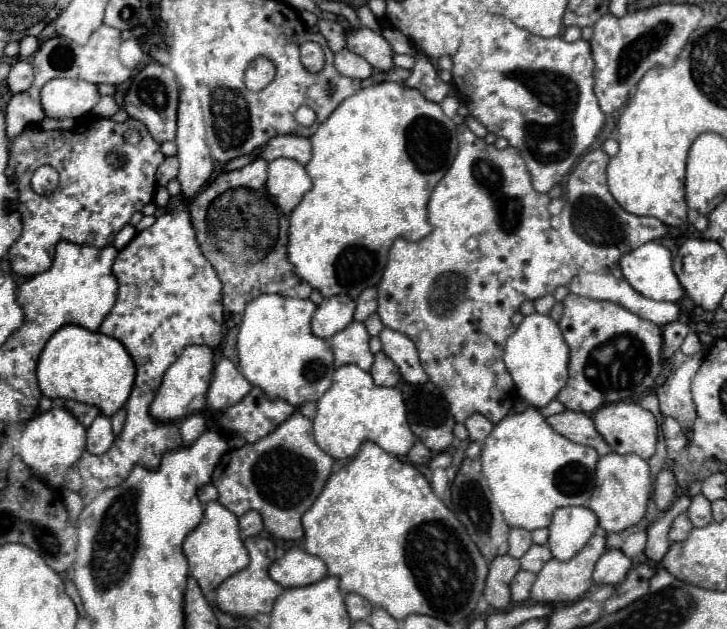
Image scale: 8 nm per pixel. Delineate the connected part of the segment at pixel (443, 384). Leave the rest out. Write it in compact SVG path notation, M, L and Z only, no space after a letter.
M458 125L456 133L458 133L458 143L460 143L458 155L456 155L452 167L448 169L448 173L442 177L442 181L434 187L432 197L428 201L428 223L434 227L434 231L428 237L424 237L422 241L416 241L416 243L410 243L406 239L396 239L394 241L390 253L388 253L388 263L386 263L384 275L382 275L380 283L378 283L378 315L380 315L384 327L400 331L400 333L406 333L414 341L414 345L416 345L416 349L420 353L420 363L422 363L426 375L430 377L430 381L446 397L446 401L450 405L450 413L456 419L456 423L464 423L474 413L482 413L492 423L498 423L502 417L506 417L510 413L510 409L514 405L514 397L512 397L514 383L512 383L512 377L506 371L506 365L502 361L506 339L516 329L512 325L510 317L520 309L520 305L524 301L534 301L538 297L554 293L554 289L560 287L560 285L568 285L570 279L580 273L580 267L576 265L570 249L566 247L566 243L560 239L560 233L558 233L558 229L562 225L560 213L562 213L564 205L568 205L566 200L563 197L550 199L546 193L538 193L532 187L532 179L530 179L530 173L526 169L526 163L522 161L522 157L520 157L520 153L516 149L512 149L512 147L506 147L502 151L490 149L494 145L486 145L484 139L476 137L466 125Z

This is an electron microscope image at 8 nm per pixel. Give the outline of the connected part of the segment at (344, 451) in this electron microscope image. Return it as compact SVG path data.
M356 365L338 367L332 377L332 387L318 399L314 441L334 459L354 457L366 441L374 441L390 455L406 455L414 445L414 435L408 427L402 393L396 387L374 385L370 373Z

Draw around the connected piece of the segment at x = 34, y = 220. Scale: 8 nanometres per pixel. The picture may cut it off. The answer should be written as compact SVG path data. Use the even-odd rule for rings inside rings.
M90 119L74 131L42 131L26 127L22 135L10 143L6 167L6 177L16 183L18 189L18 215L22 219L22 233L8 251L12 271L22 277L44 273L52 265L58 241L94 245L100 249L112 245L114 235L130 221L132 213L142 211L144 205L154 199L156 169L162 161L164 155L160 145L138 121L118 125L110 119ZM130 129L138 129L142 137L138 145L124 139L124 133ZM108 151L122 155L124 165L120 169L114 169L106 161ZM42 165L52 165L60 175L60 185L50 195L38 195L30 187L32 173Z

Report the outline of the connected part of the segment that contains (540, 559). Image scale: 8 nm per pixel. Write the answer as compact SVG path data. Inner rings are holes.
M532 545L532 547L528 549L528 553L520 559L520 567L522 567L524 571L538 573L538 571L542 569L542 565L544 565L546 561L550 561L550 559L552 559L552 553L550 553L548 547L544 547L544 545Z

